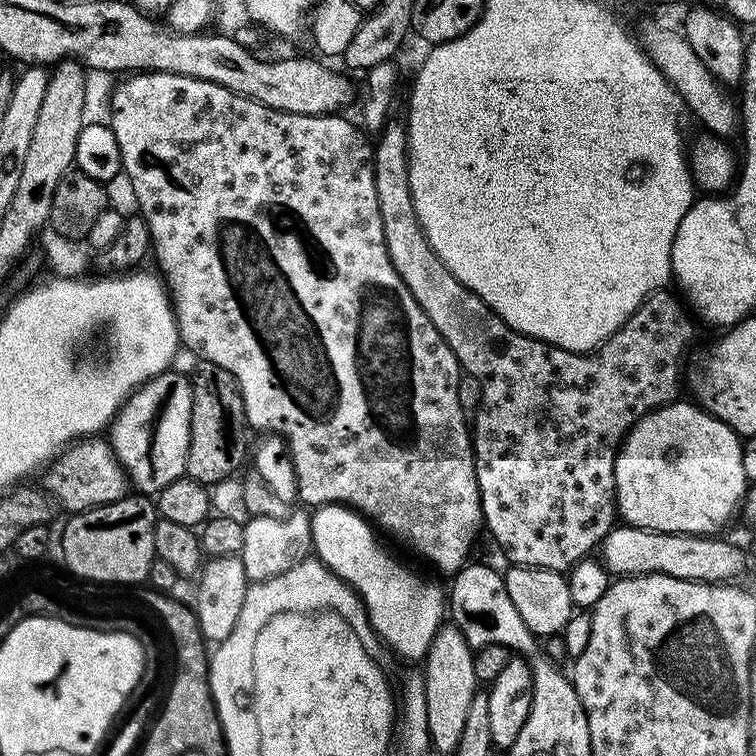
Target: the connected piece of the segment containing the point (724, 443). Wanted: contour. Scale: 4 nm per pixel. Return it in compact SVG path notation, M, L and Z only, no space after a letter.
M673 402L665 404L662 408L655 408L653 412L648 412L628 432L627 439L620 446L620 454L616 459L616 504L618 516L625 525L634 528L645 528L647 532L681 532L687 536L716 536L735 516L739 517L742 512L744 497L748 494L750 481L746 474L744 465L744 446L741 437L736 435L736 431L730 426L726 426L717 416L711 416L703 408L692 404L680 404Z

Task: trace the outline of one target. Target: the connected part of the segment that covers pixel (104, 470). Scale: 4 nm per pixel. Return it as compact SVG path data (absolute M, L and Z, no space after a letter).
M85 438L68 445L43 473L43 491L65 513L89 512L92 508L118 502L130 492L130 481L118 462L111 443L104 438Z

